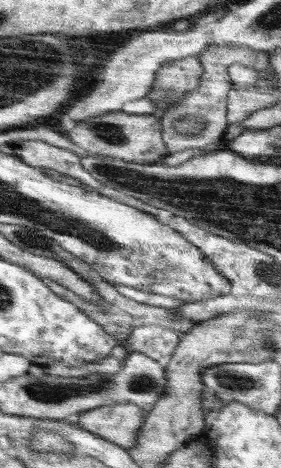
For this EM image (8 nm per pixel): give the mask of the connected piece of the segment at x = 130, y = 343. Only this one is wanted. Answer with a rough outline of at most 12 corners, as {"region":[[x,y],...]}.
{"region":[[140,322],[122,340],[129,352],[170,357],[178,332]]}

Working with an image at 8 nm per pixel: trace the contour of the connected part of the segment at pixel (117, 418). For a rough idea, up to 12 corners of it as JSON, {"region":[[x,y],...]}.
{"region":[[100,406],[69,421],[125,449],[136,445],[140,406]]}

